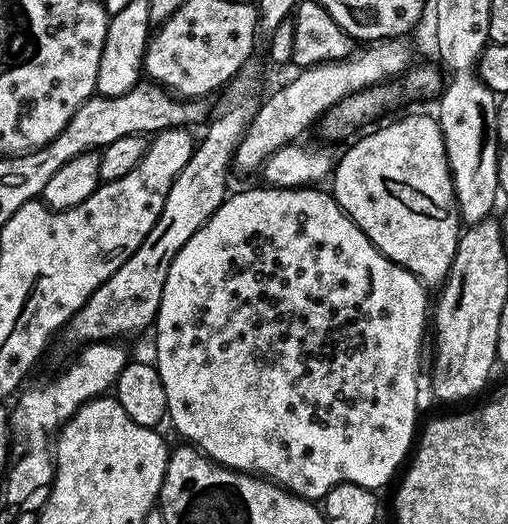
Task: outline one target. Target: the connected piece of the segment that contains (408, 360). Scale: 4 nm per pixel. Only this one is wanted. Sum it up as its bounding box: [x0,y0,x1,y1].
[152,185,428,501]

